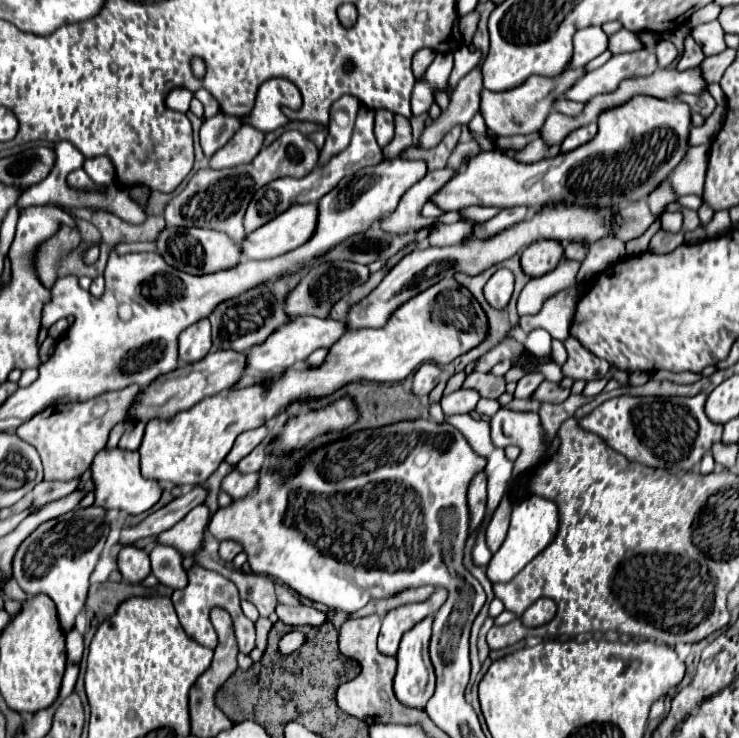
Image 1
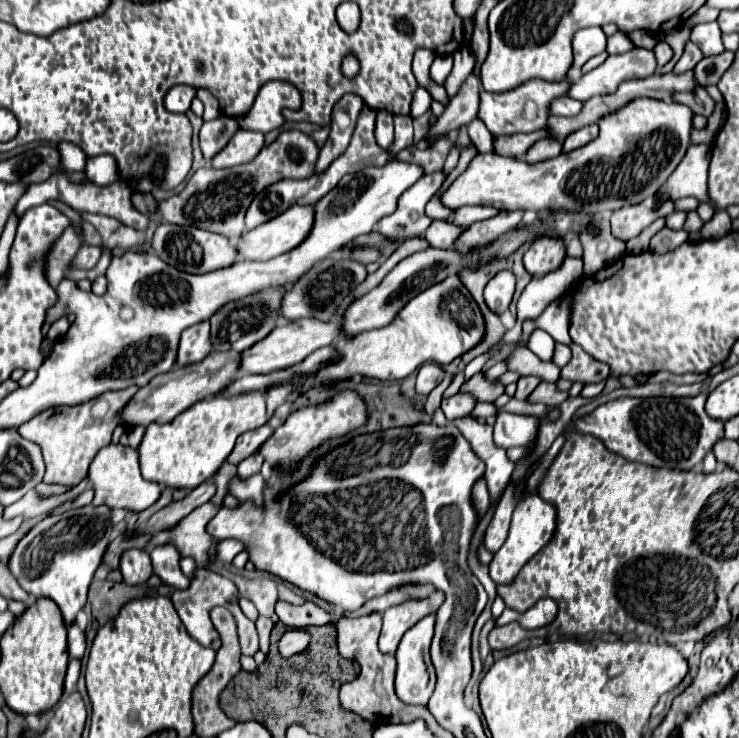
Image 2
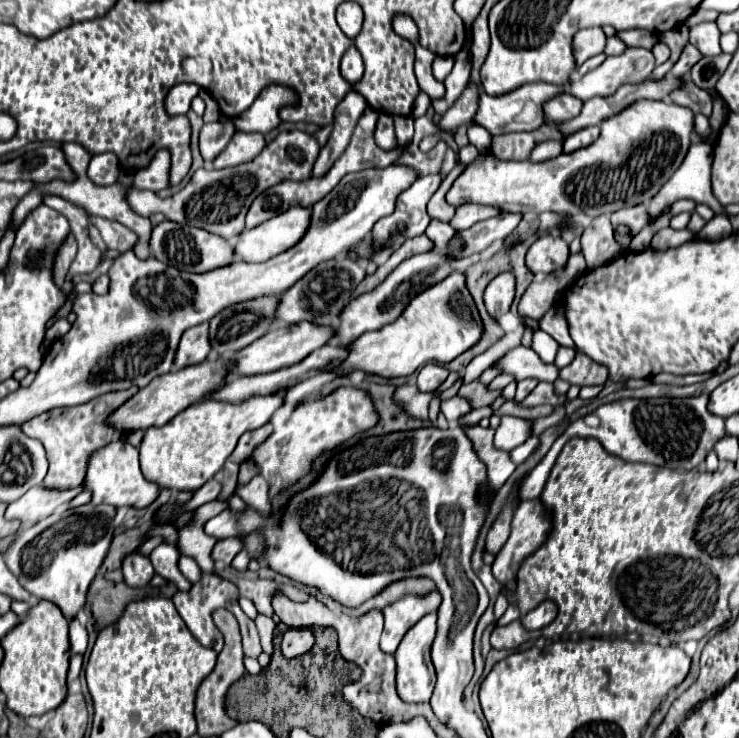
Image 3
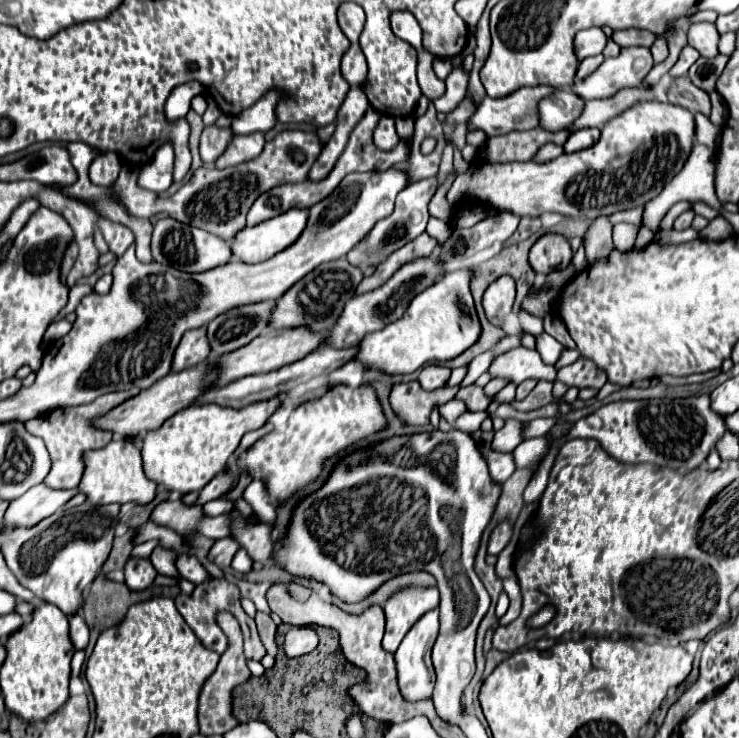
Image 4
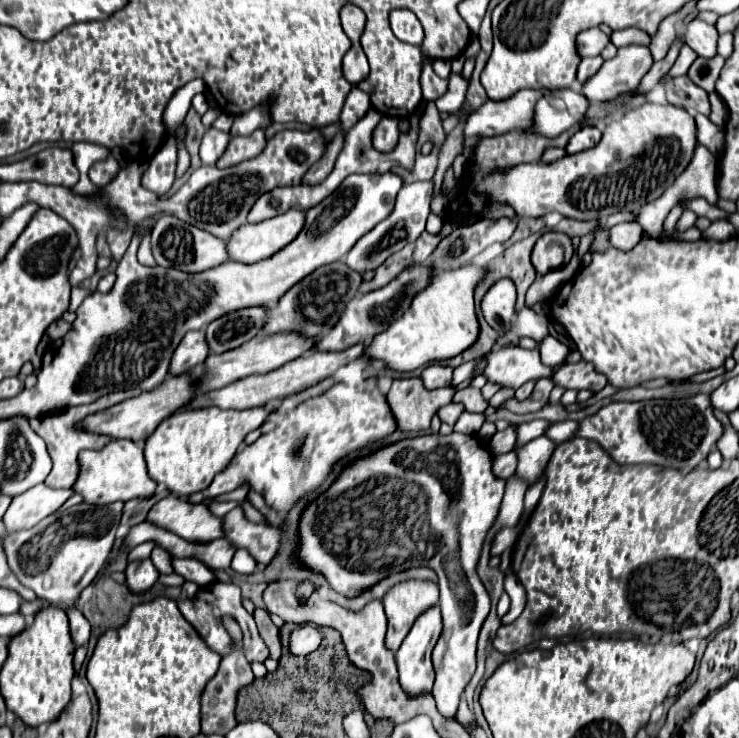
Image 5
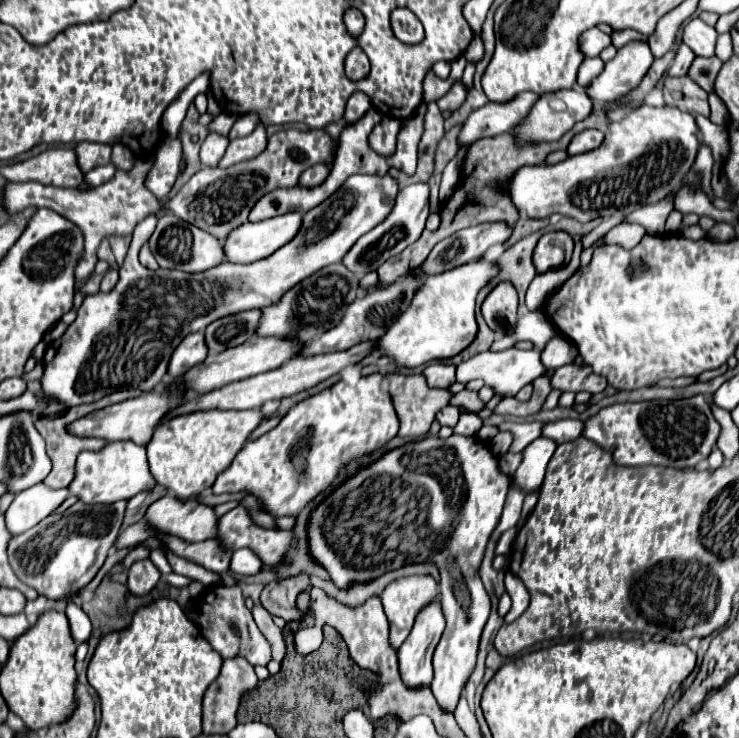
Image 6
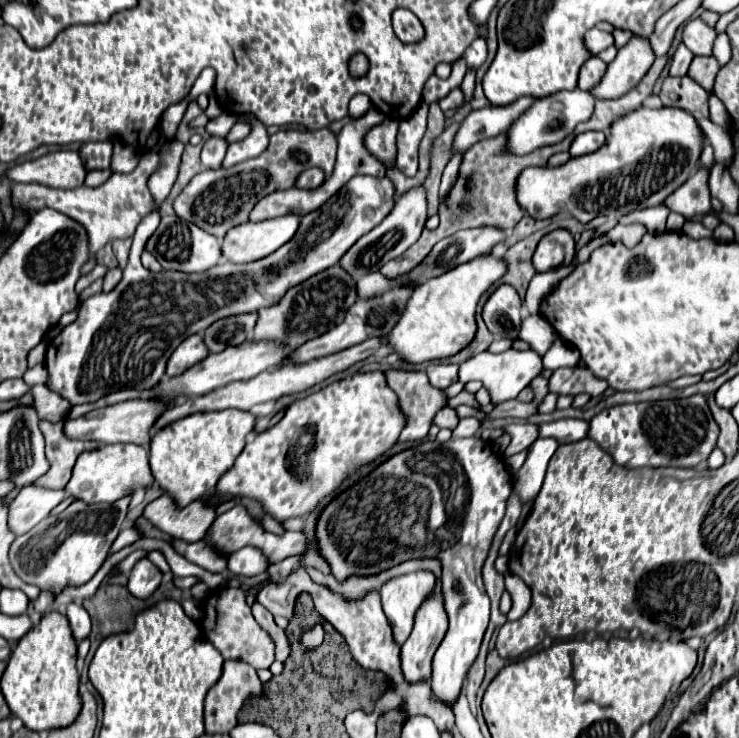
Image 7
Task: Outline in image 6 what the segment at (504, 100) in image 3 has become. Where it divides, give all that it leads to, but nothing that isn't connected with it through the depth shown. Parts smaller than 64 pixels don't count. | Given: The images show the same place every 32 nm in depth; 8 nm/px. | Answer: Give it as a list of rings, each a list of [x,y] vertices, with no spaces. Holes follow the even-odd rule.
[[[520,92],[516,100],[510,100],[510,104],[488,102],[482,108],[474,110],[462,126],[460,146],[468,146],[480,138],[510,132],[512,128],[516,128],[516,124],[520,124],[520,120],[524,120],[528,108],[532,108],[538,98],[540,96],[536,96],[534,92]]]

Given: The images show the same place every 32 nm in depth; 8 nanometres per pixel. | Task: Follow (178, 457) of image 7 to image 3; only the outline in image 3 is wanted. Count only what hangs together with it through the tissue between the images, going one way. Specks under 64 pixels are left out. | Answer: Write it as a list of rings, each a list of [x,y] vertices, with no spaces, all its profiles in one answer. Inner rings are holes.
[[[278,390],[268,396],[250,396],[240,404],[202,400],[180,412],[180,416],[174,416],[168,424],[160,428],[148,428],[140,444],[140,466],[144,478],[174,492],[198,490],[222,470],[226,458],[232,454],[238,438],[244,432],[256,430],[272,418],[274,410],[282,406],[284,396],[286,390]]]

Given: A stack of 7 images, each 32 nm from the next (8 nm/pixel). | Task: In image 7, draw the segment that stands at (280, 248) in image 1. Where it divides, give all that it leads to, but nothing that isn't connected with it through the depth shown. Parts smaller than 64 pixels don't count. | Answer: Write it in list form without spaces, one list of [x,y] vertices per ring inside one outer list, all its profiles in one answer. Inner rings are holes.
[[[296,214],[262,222],[244,222],[226,234],[222,242],[222,254],[228,262],[236,264],[266,258],[296,234],[298,224],[300,216]]]

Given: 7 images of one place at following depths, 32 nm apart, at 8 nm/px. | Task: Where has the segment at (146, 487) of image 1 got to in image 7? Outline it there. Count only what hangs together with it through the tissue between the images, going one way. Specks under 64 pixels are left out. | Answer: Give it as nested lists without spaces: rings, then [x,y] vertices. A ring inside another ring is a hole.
[[[104,444],[98,450],[82,452],[76,460],[72,480],[66,486],[66,492],[74,498],[84,500],[86,504],[98,502],[116,502],[124,496],[134,494],[138,488],[146,488],[154,484],[148,466],[148,452],[144,446],[138,444]]]

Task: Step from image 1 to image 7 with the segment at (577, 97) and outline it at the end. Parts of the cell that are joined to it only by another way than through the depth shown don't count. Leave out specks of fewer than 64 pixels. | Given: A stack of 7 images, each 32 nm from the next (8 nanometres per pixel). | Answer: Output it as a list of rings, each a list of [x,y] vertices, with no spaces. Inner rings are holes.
[[[634,36],[624,48],[618,50],[616,58],[608,64],[604,76],[600,78],[600,84],[596,84],[596,90],[590,94],[598,100],[614,100],[624,96],[634,86],[638,86],[652,62],[654,52],[650,42],[642,36]]]

